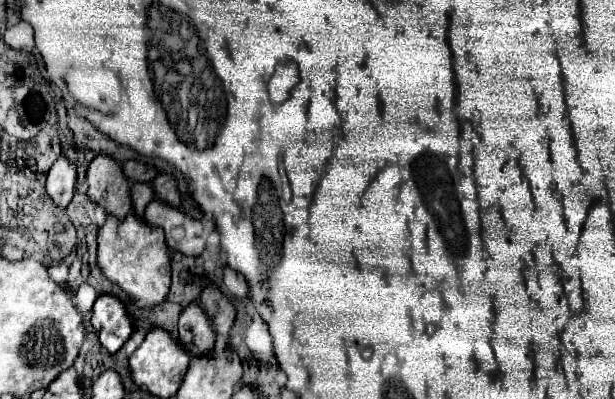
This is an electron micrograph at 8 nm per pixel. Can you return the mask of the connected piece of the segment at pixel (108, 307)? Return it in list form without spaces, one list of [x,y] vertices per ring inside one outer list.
[[[99,295],[91,323],[99,329],[99,341],[109,353],[117,353],[133,333],[133,317],[115,295]]]

